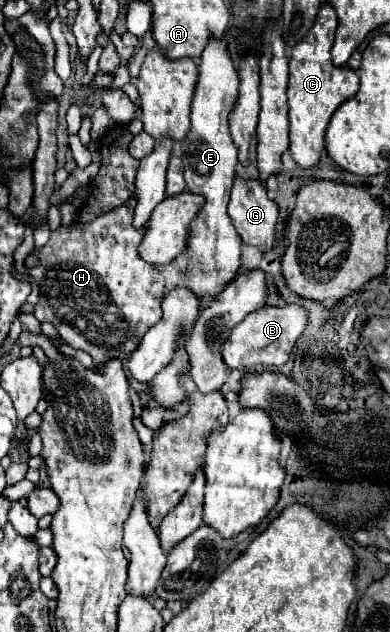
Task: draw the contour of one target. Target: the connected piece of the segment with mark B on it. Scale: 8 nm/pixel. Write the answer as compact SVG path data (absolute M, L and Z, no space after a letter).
M284 304L284 306L264 306L260 310L254 310L248 314L240 324L236 324L226 338L226 342L220 348L220 356L224 364L232 370L240 370L244 373L262 372L263 364L282 366L288 362L292 354L292 346L300 332L306 328L306 310L296 304Z

